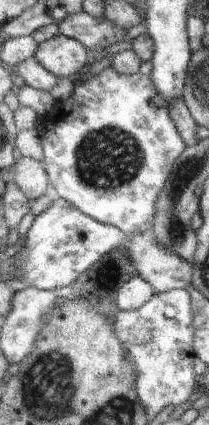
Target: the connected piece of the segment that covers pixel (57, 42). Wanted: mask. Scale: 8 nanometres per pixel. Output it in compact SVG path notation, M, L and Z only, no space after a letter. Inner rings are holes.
M59 33L39 43L34 57L56 77L78 75L92 63L92 50L78 40Z

